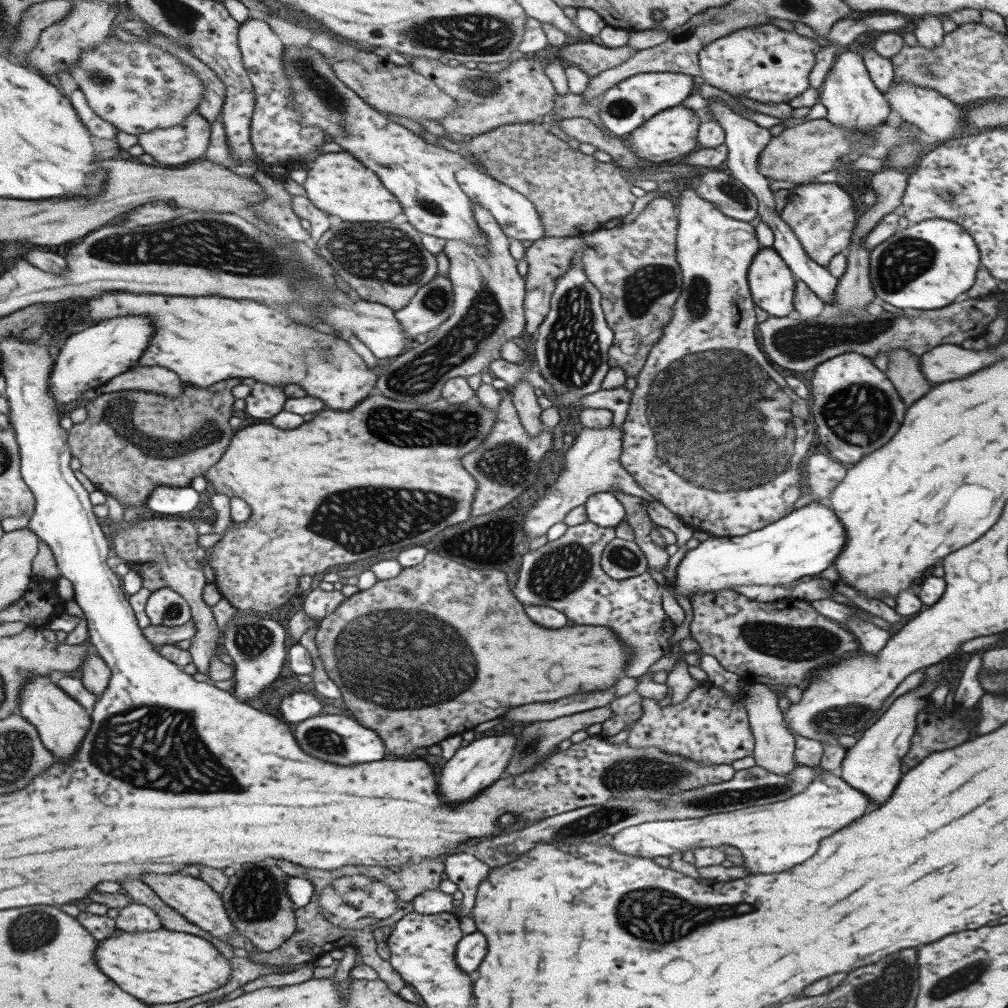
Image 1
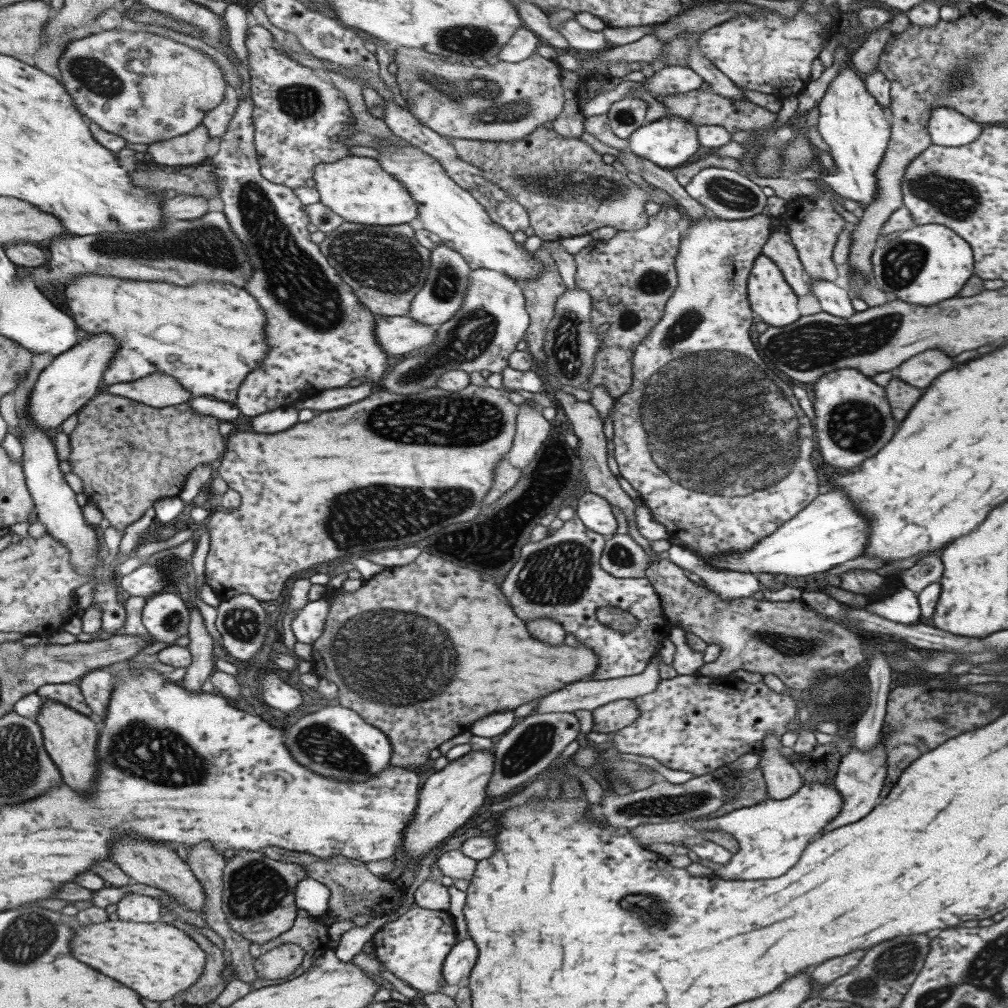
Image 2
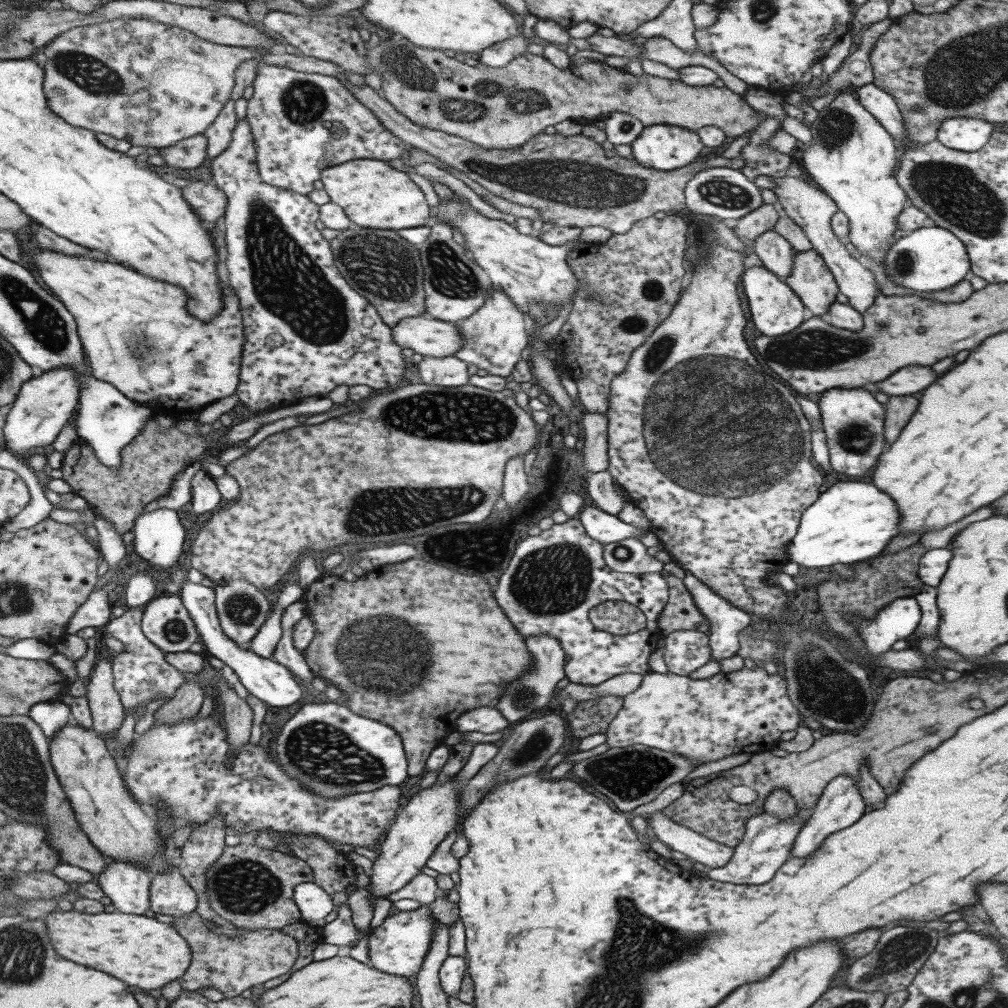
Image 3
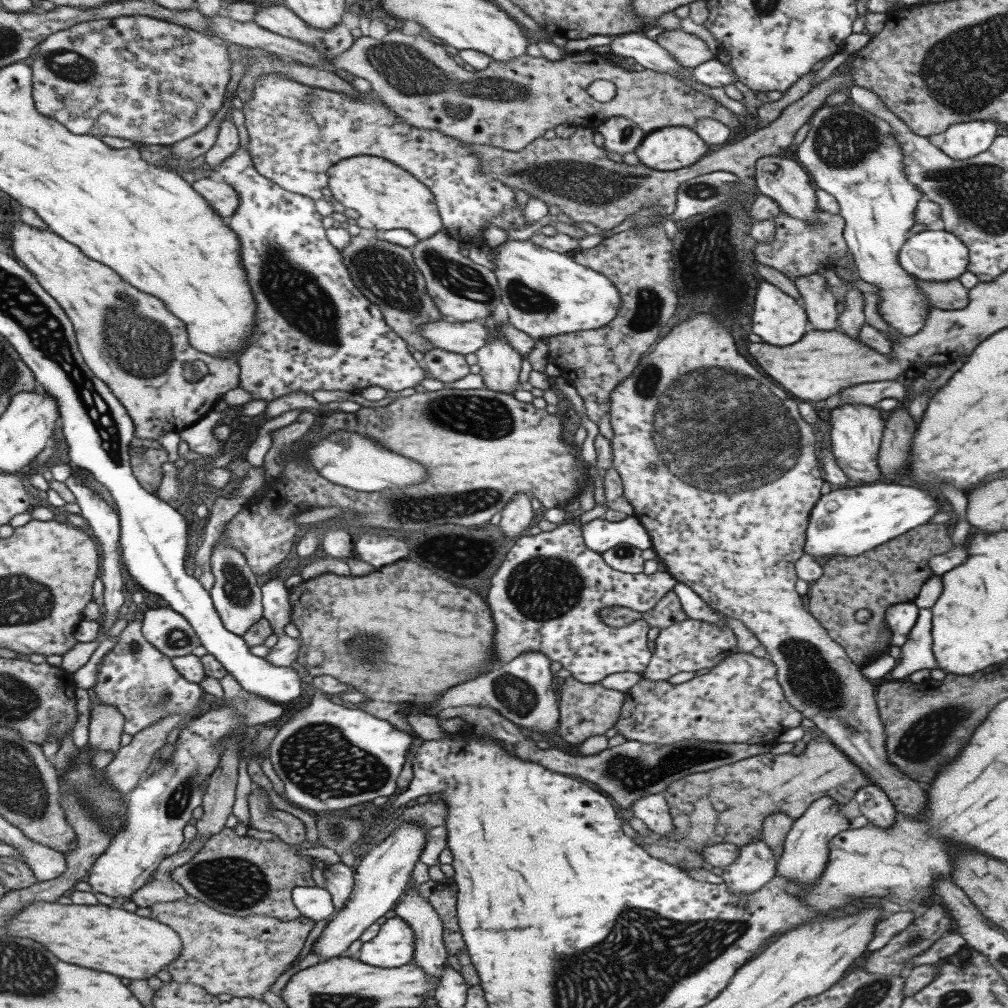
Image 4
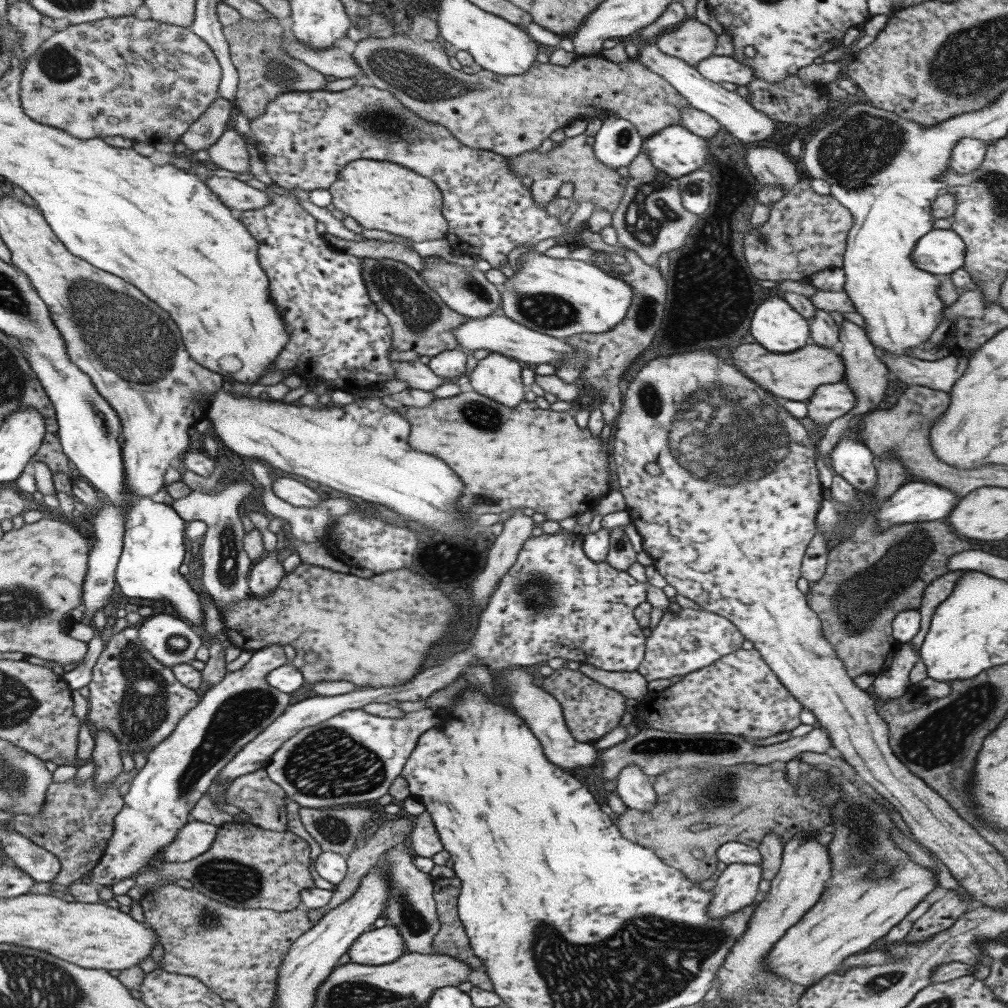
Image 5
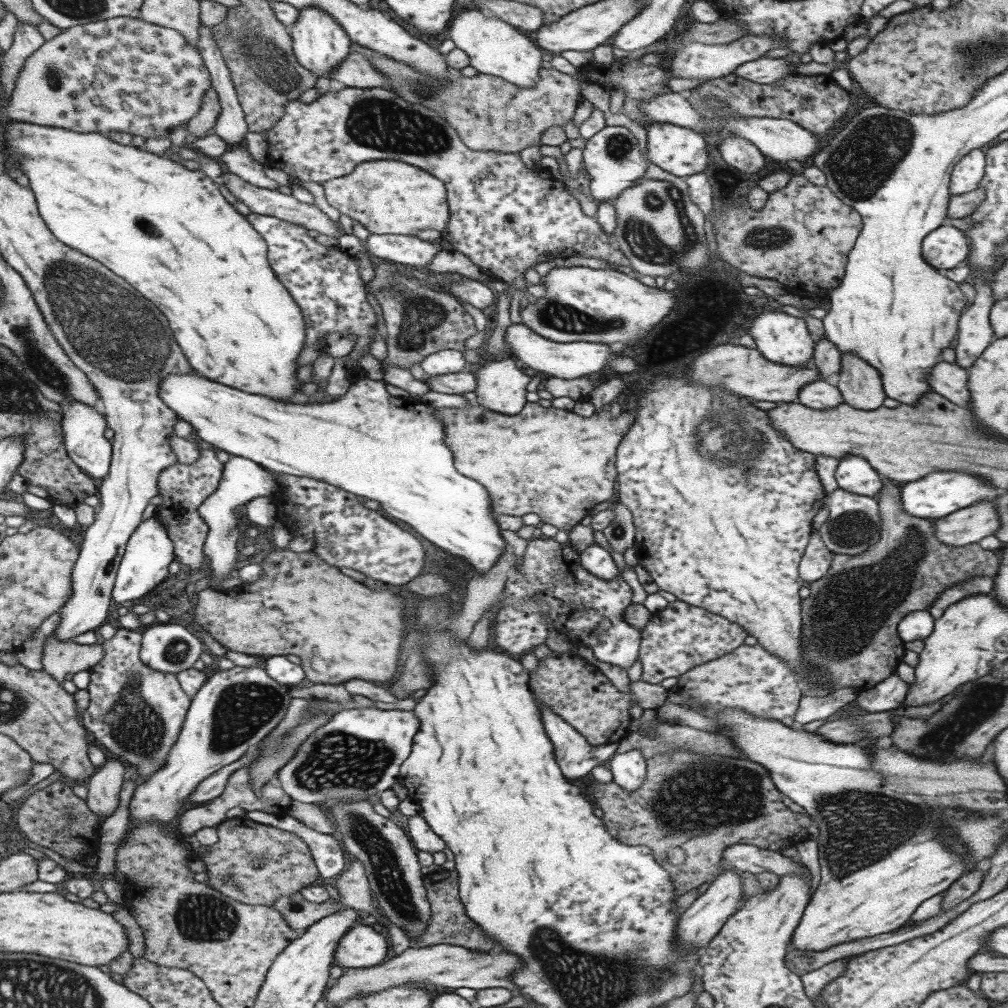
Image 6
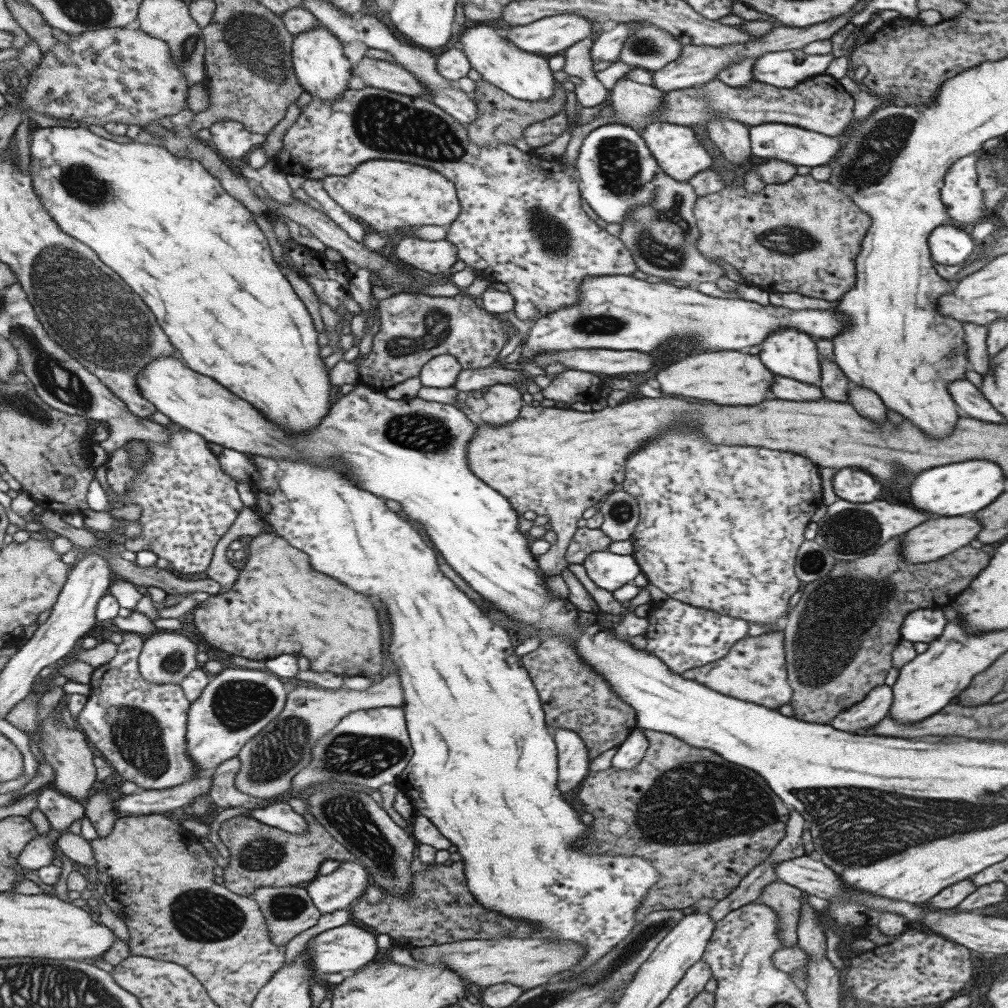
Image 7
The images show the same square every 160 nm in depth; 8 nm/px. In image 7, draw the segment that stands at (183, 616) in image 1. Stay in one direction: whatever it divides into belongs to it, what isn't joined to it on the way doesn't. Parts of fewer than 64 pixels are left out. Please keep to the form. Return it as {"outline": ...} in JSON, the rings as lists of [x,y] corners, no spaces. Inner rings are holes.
{"outline":[[[157,630],[142,642],[142,650],[138,656],[139,674],[145,682],[151,682],[151,684],[179,685],[187,673],[200,667],[195,661],[196,653],[195,644],[179,631]]]}

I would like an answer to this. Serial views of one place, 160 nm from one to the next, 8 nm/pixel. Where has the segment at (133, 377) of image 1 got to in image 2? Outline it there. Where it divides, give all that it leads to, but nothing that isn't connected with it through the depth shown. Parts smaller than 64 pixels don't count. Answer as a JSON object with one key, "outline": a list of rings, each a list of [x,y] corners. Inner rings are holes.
{"outline":[[[154,372],[131,382],[105,386],[103,392],[142,402],[147,406],[165,408],[191,399],[190,392],[168,374]]]}

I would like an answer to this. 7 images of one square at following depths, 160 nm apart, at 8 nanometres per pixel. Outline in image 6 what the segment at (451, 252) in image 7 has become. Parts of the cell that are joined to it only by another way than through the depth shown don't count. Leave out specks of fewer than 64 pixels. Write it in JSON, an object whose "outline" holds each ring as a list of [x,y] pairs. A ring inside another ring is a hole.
{"outline":[[[344,234],[338,238],[337,246],[347,254],[366,252],[367,255],[373,255],[380,260],[408,264],[415,268],[426,265],[433,256],[442,251],[433,244],[421,241],[413,235],[395,234],[369,234],[366,243]]]}

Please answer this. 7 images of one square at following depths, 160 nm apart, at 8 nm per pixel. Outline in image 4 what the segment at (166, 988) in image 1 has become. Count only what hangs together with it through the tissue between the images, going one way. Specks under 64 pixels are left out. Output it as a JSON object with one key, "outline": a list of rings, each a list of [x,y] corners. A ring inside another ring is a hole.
{"outline":[[[34,902],[15,916],[11,924],[7,926],[9,934],[33,938],[37,942],[43,942],[55,956],[63,958],[65,962],[75,962],[79,966],[91,966],[91,970],[107,970],[109,974],[119,974],[121,978],[129,980],[141,980],[157,974],[171,962],[176,960],[182,944],[180,938],[162,922],[141,917],[120,909],[119,906],[73,904],[65,905],[56,902]]]}

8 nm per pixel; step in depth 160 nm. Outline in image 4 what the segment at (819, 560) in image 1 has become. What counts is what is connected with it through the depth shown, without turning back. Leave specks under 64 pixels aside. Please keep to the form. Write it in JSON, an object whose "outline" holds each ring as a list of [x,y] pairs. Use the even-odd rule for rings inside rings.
{"outline":[[[860,484],[856,487],[831,488],[827,494],[819,497],[808,514],[808,523],[804,532],[803,552],[817,560],[824,560],[831,556],[857,556],[891,541],[907,533],[910,529],[926,523],[929,518],[938,516],[939,504],[925,494],[923,490],[911,486],[895,486],[895,484]]]}

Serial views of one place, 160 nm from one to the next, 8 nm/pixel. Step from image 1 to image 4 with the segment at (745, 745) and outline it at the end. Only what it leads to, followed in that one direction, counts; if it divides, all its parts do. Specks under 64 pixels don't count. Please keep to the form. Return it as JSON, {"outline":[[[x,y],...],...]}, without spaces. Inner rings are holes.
{"outline":[[[734,653],[711,671],[680,684],[641,678],[624,692],[619,720],[614,728],[626,740],[666,744],[694,738],[705,742],[771,744],[784,731],[799,726],[801,714],[783,696],[767,657]]]}

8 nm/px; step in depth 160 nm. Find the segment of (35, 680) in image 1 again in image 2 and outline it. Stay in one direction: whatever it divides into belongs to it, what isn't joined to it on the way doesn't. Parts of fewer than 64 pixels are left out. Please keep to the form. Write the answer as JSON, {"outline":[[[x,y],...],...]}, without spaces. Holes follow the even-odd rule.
{"outline":[[[45,699],[36,722],[42,727],[44,745],[62,772],[63,781],[79,794],[87,790],[91,792],[97,768],[95,751],[97,751],[98,732],[95,730],[95,724],[73,707],[53,699]]]}

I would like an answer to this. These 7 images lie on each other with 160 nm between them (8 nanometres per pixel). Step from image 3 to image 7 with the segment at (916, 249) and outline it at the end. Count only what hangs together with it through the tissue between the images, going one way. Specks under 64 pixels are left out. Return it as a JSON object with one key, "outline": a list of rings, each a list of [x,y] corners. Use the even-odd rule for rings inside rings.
{"outline":[[[949,224],[936,226],[927,236],[930,259],[945,266],[966,264],[974,244],[971,236]]]}

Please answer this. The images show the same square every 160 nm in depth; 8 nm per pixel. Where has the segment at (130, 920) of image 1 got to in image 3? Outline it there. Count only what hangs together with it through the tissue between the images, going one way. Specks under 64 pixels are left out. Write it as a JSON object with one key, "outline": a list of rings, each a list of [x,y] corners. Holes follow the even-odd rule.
{"outline":[[[106,860],[106,868],[94,877],[117,912],[139,914],[150,909],[148,888],[151,872],[136,862]]]}

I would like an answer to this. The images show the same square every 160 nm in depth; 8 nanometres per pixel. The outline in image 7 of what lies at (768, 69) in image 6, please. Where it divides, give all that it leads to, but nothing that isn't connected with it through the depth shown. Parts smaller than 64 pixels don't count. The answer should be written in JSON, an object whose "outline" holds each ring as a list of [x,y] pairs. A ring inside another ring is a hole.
{"outline":[[[801,49],[767,52],[754,60],[751,74],[755,81],[789,88],[823,73],[832,59],[832,53],[807,55]]]}

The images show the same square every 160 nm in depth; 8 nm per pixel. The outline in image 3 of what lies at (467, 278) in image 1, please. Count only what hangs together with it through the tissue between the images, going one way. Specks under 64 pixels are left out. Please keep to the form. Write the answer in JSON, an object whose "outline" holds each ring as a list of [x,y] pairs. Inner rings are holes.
{"outline":[[[494,285],[484,301],[481,308],[475,310],[469,318],[455,322],[462,345],[452,355],[467,365],[473,364],[486,370],[488,374],[504,377],[521,361],[521,350],[527,346],[525,318],[499,286]]]}

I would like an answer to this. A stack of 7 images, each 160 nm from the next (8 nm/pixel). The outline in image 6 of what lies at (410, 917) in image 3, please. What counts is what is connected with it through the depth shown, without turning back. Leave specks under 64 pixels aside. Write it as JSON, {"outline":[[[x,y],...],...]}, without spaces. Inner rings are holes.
{"outline":[[[356,923],[339,939],[334,952],[334,964],[342,969],[362,969],[378,965],[387,954],[387,942],[380,932],[368,925]]]}

